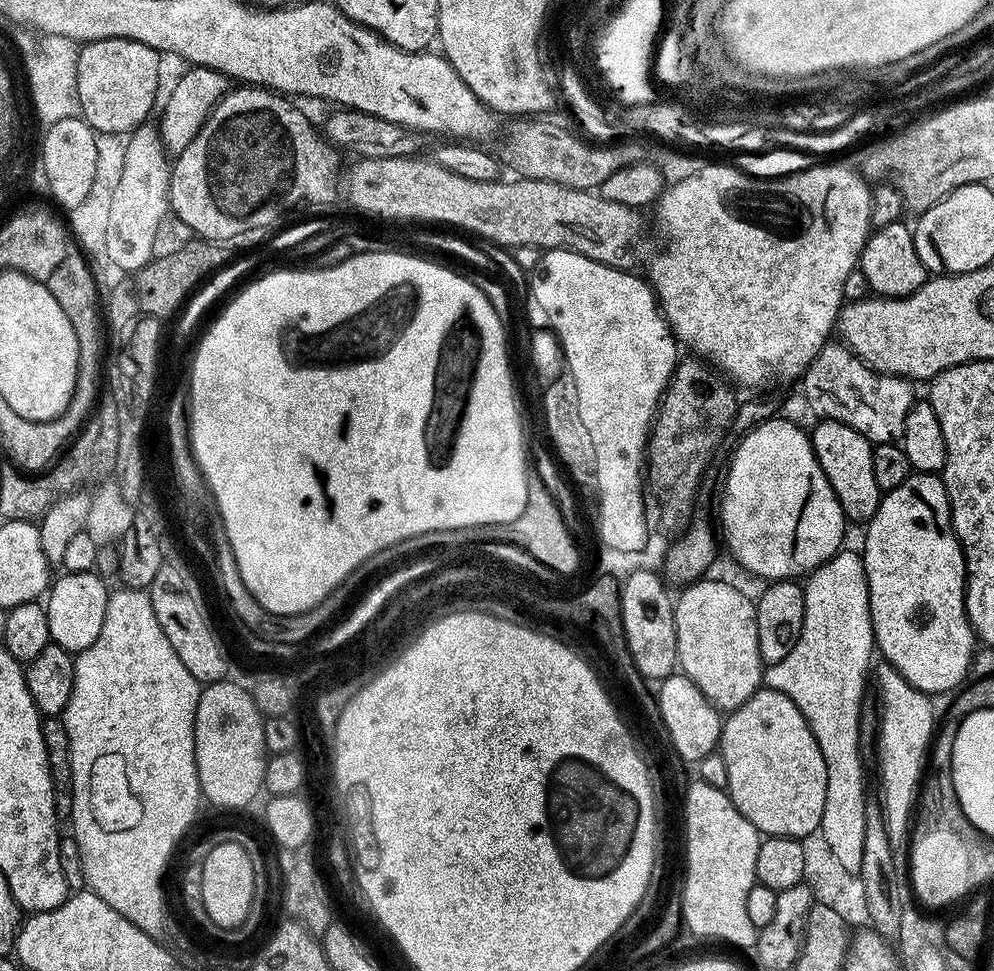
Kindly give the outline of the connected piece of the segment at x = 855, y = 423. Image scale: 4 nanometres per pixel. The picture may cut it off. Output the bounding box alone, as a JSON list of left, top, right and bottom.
[802,342,914,445]

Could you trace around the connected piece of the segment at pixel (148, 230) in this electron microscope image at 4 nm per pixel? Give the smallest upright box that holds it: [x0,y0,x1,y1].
[102,122,171,272]

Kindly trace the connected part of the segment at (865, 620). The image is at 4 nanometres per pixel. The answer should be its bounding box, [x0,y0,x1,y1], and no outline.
[763,549,874,873]

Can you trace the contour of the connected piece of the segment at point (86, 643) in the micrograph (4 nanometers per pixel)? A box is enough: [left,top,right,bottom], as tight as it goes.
[46,571,110,654]

